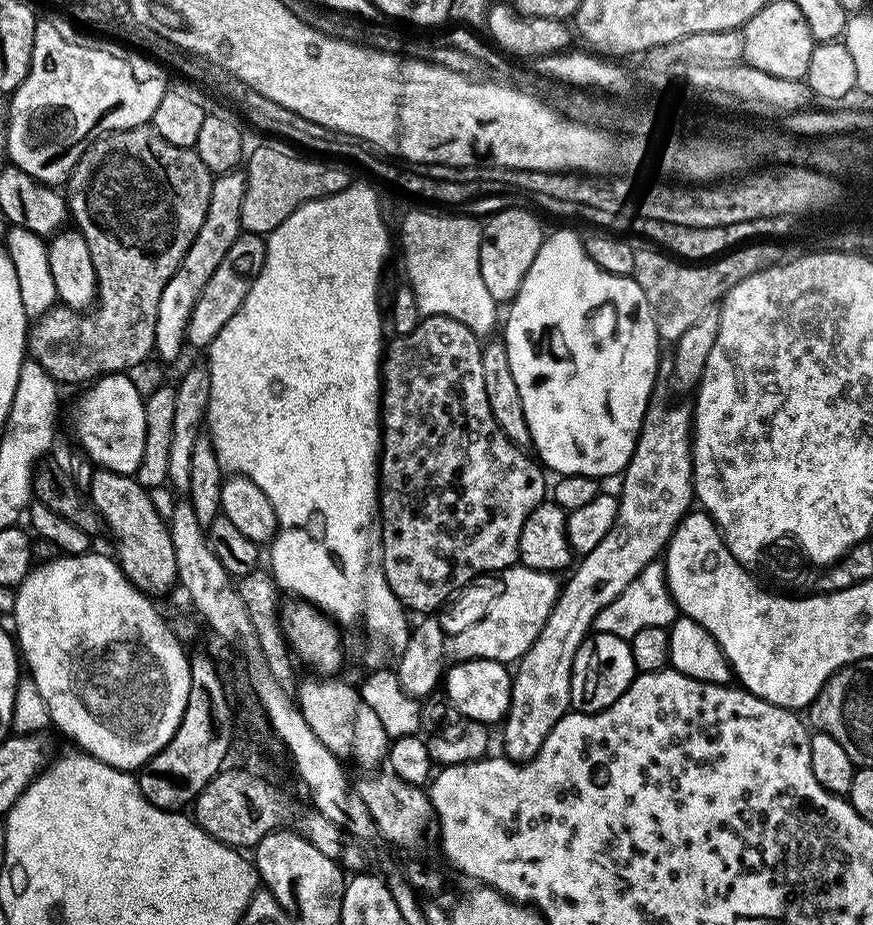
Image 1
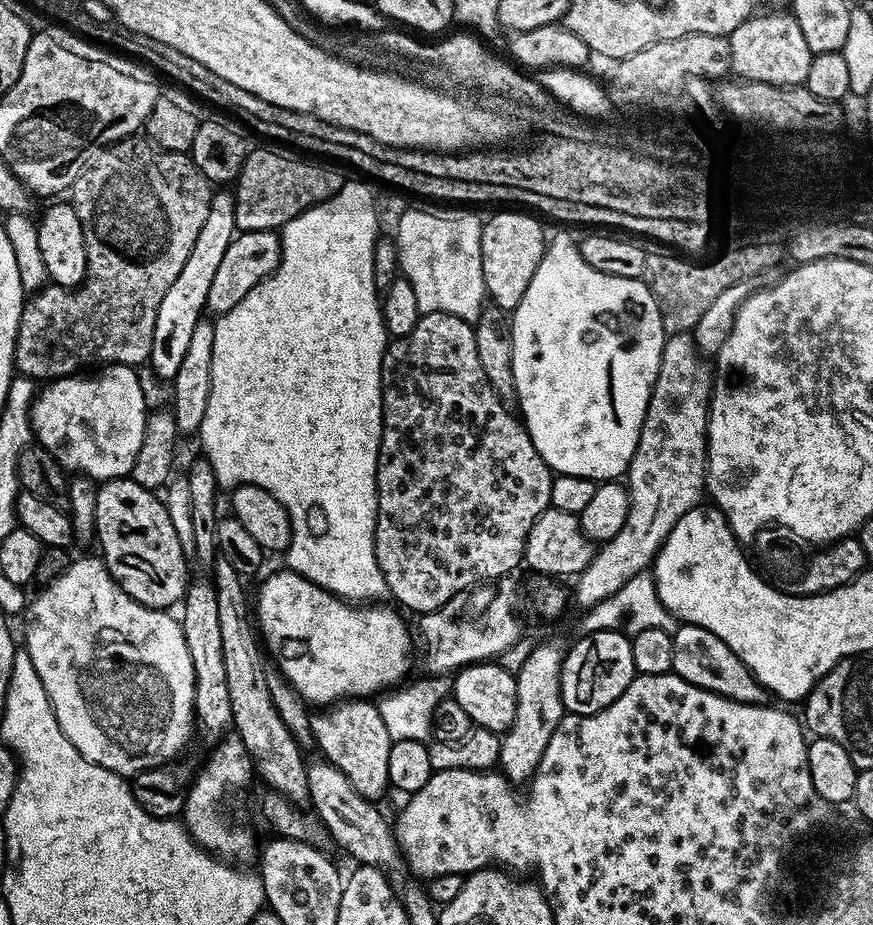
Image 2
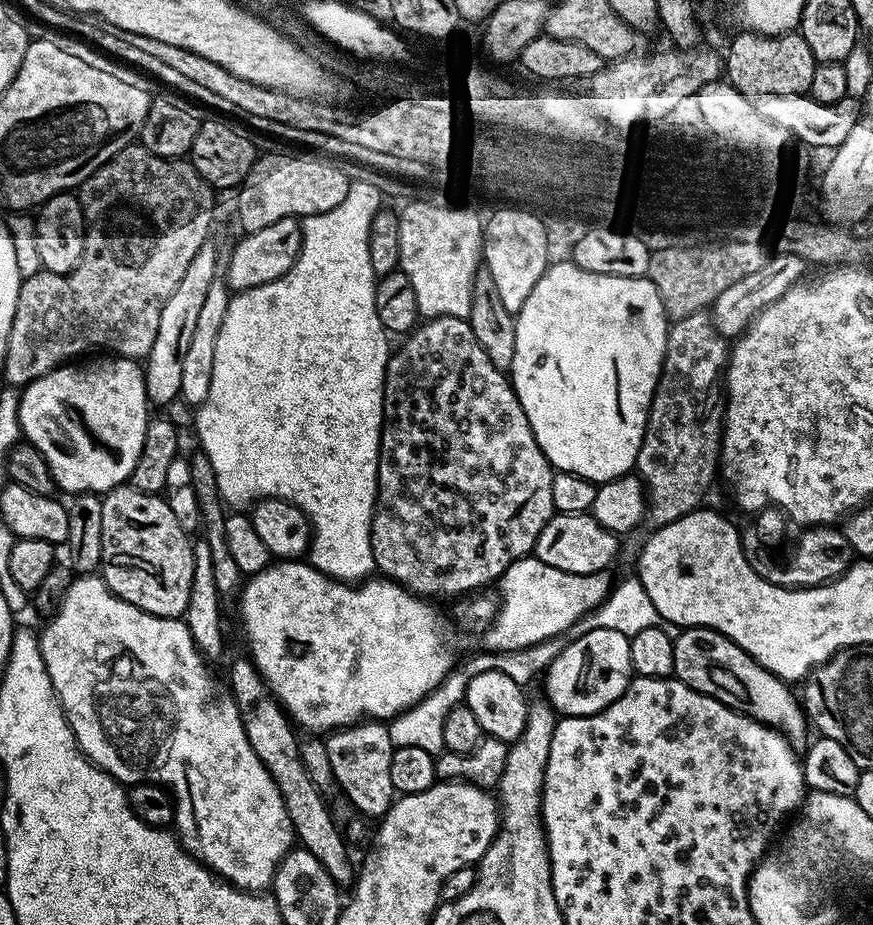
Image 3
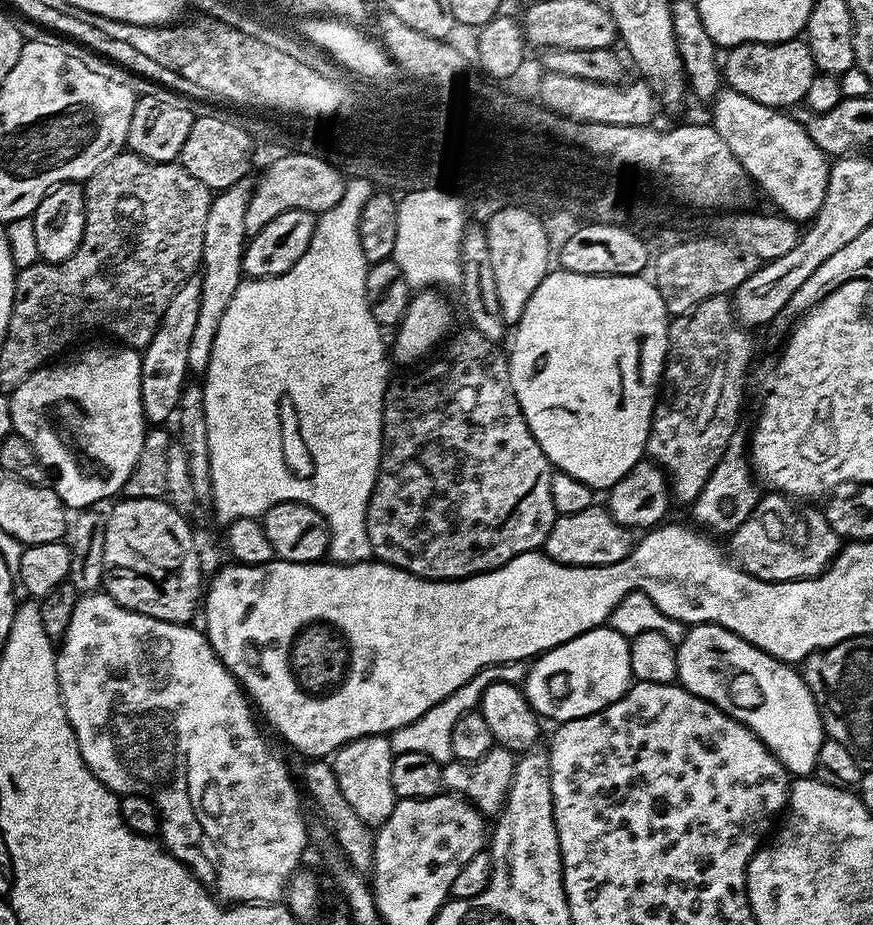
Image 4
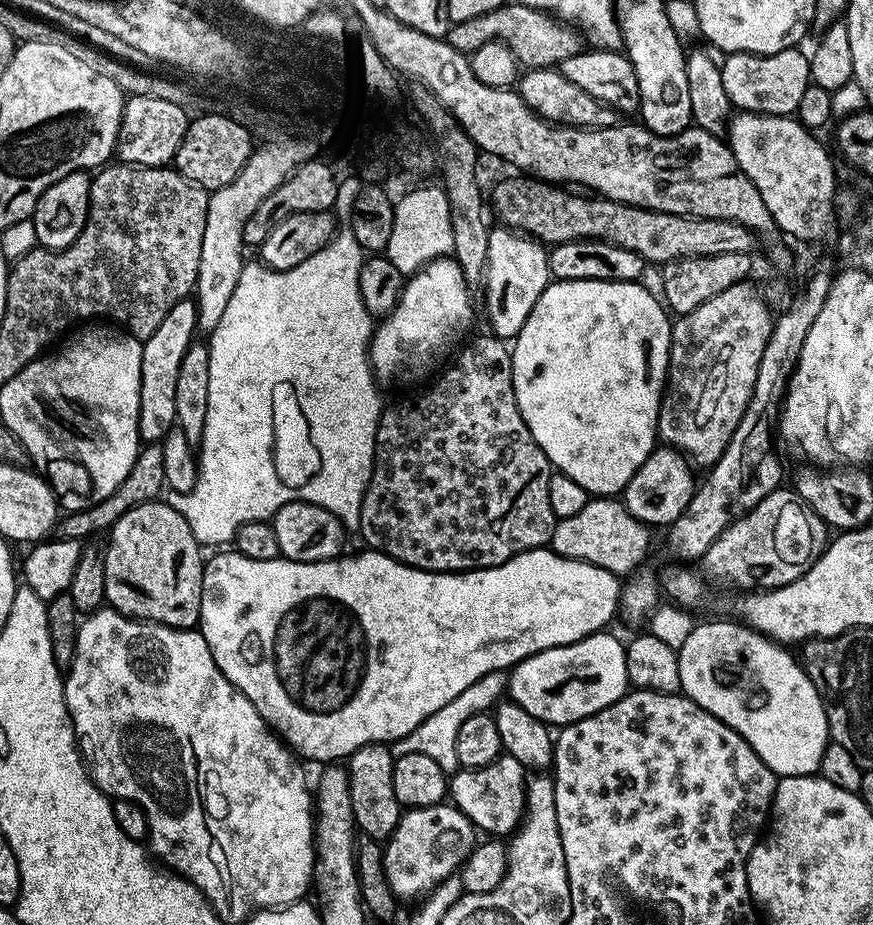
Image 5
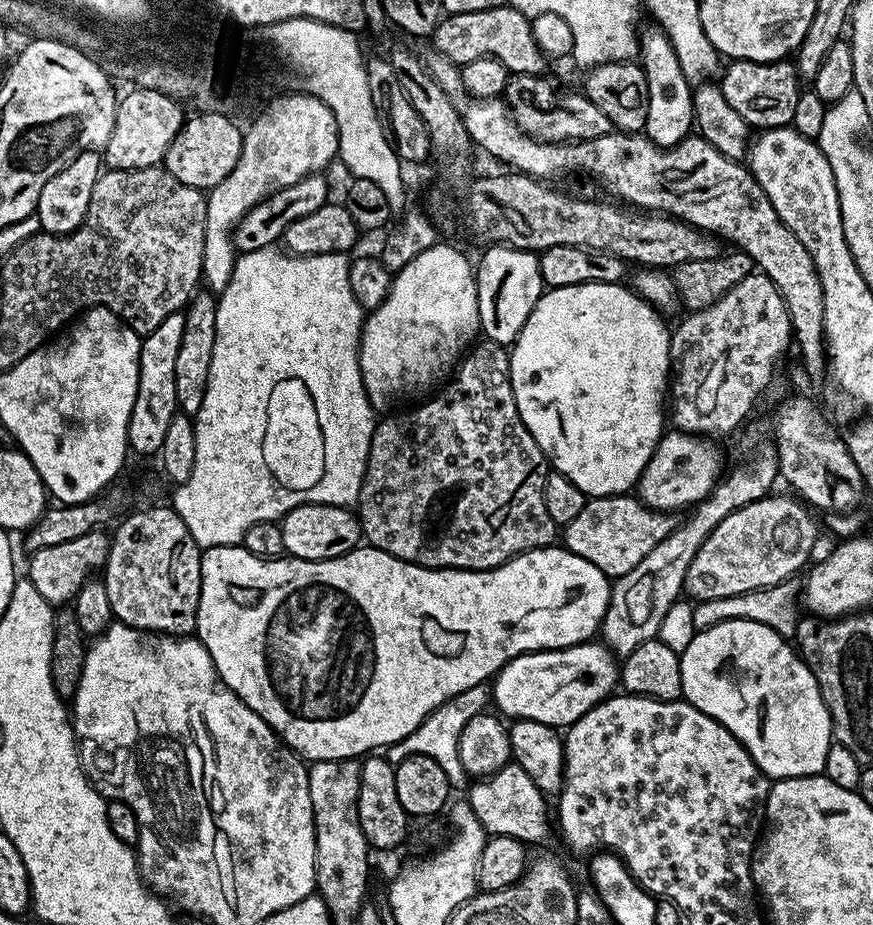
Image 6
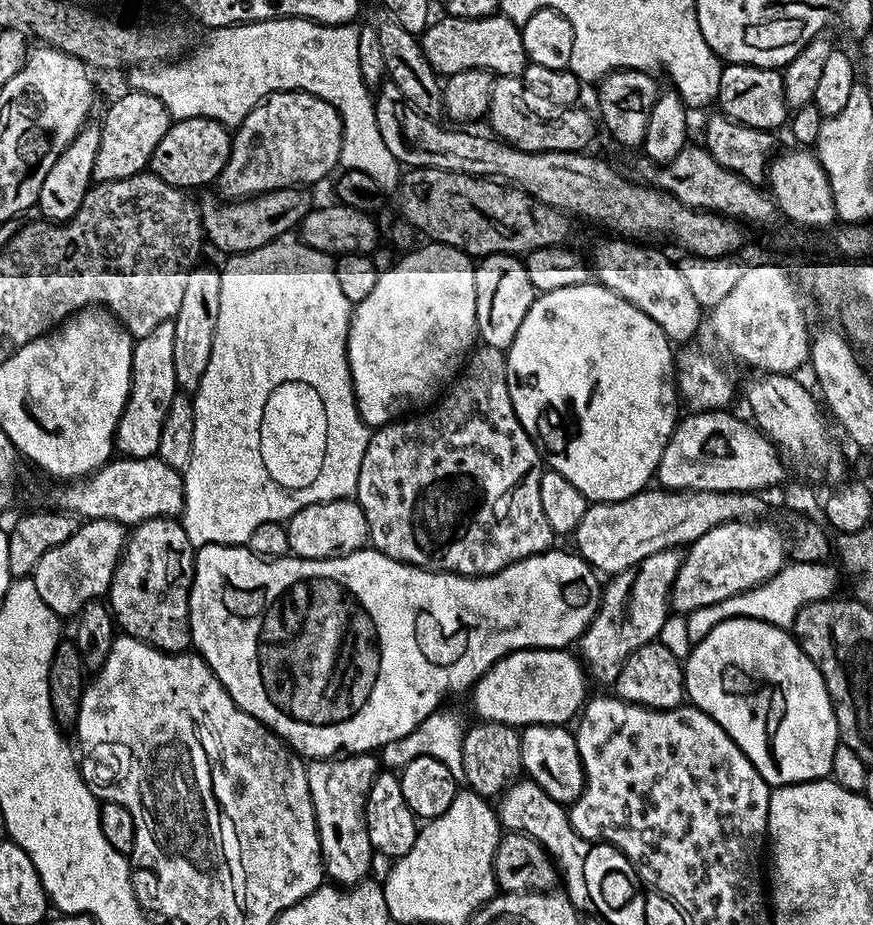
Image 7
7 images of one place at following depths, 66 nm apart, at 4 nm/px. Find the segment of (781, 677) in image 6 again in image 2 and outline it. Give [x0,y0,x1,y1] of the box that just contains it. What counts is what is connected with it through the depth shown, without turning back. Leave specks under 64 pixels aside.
[672,623,766,704]

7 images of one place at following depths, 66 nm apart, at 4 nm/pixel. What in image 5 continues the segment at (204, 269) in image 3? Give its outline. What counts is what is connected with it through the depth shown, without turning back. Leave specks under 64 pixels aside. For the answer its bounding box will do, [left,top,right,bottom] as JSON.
[138,299,197,442]

